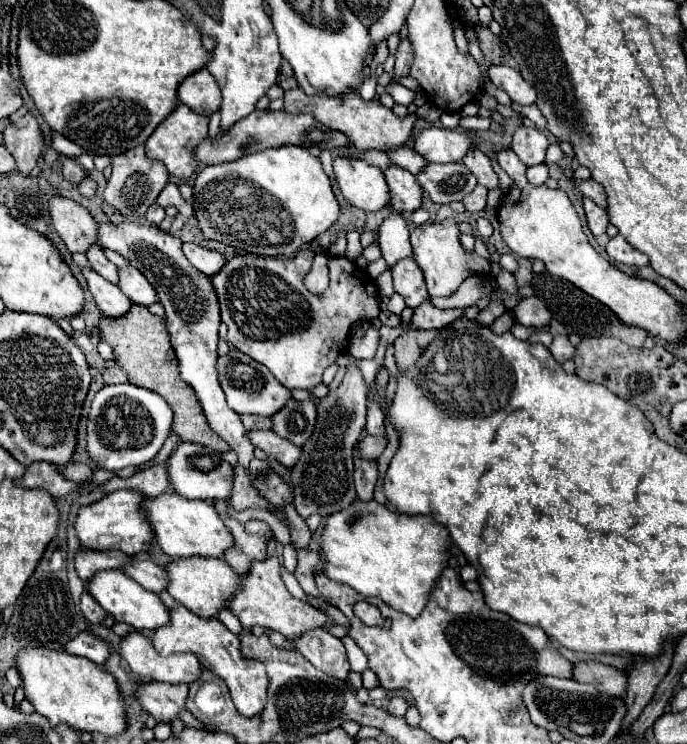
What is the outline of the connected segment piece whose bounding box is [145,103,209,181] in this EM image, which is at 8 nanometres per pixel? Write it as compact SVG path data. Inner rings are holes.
M179 103L177 109L151 133L151 139L147 139L145 143L145 153L149 159L161 161L171 177L189 181L191 177L195 177L195 171L201 165L199 159L195 159L195 147L207 137L207 125L209 125L207 117L201 117L193 113L187 105Z

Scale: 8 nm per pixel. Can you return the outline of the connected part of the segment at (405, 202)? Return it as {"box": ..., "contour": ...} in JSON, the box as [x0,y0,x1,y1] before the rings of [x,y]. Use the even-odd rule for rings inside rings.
{"box":[385,165,423,211],"contour":[[[391,165],[385,169],[387,183],[391,187],[391,207],[397,211],[415,211],[421,207],[423,189],[413,173]]]}

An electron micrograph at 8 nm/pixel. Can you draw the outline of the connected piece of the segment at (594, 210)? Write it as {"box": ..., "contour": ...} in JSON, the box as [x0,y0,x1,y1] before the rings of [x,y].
{"box":[583,199,609,237],"contour":[[[583,199],[583,207],[585,207],[585,213],[587,213],[587,223],[589,223],[591,233],[595,237],[603,235],[605,229],[607,229],[607,225],[609,225],[607,211],[603,207],[599,207],[597,203],[593,203],[591,199]]]}

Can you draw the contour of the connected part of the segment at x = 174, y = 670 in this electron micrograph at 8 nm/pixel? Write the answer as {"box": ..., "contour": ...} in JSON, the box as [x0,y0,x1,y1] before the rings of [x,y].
{"box":[121,633,201,683],"contour":[[[129,633],[121,639],[121,657],[133,673],[165,683],[193,683],[201,675],[201,663],[191,653],[161,657],[145,633]]]}

